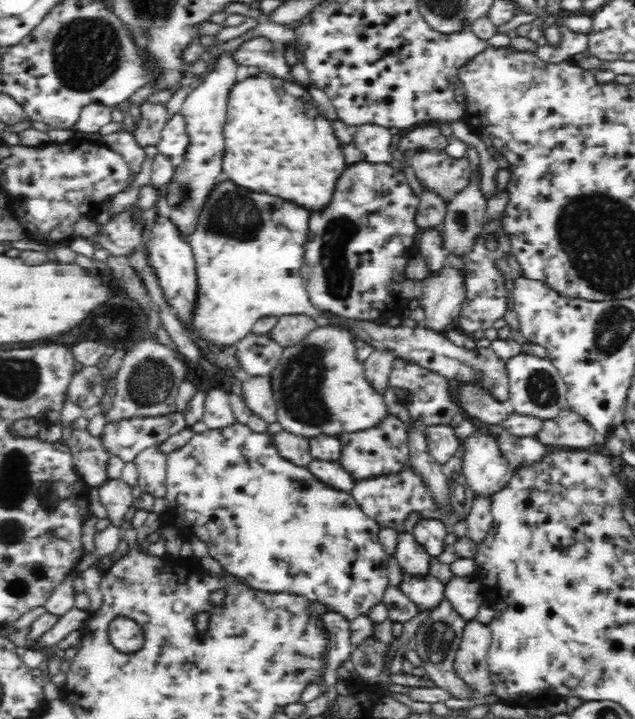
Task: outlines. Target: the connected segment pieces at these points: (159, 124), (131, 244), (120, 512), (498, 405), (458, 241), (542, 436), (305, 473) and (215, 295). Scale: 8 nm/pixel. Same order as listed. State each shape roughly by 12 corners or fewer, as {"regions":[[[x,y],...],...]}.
{"regions":[[[144,100],[133,130],[142,146],[156,145],[170,120],[166,103]],[[122,212],[101,226],[97,240],[112,257],[142,247],[141,229]],[[108,479],[97,494],[111,521],[121,525],[133,500],[130,484]],[[470,385],[458,386],[463,411],[482,425],[504,422],[510,401]],[[482,168],[447,205],[442,239],[464,254],[486,218]],[[567,408],[536,438],[551,449],[590,448],[595,430]],[[232,421],[166,455],[182,527],[248,585],[352,620],[380,526]],[[224,172],[187,239],[196,286],[183,332],[232,350],[260,318],[315,308],[308,212]]]}

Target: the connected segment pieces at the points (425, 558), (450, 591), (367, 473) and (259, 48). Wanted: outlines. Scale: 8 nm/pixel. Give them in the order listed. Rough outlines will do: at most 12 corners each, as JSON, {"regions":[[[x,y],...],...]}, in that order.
{"regions":[[[413,532],[396,533],[393,555],[402,570],[428,573],[431,557]],[[452,575],[443,593],[467,621],[484,603],[474,575]],[[403,422],[340,434],[339,461],[356,480],[409,462]],[[266,37],[247,40],[231,55],[237,66],[291,78],[284,54]]]}

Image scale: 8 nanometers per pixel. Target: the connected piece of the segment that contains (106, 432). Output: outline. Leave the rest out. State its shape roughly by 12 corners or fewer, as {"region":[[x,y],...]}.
{"region":[[176,410],[108,422],[100,437],[128,462],[185,426]]}

